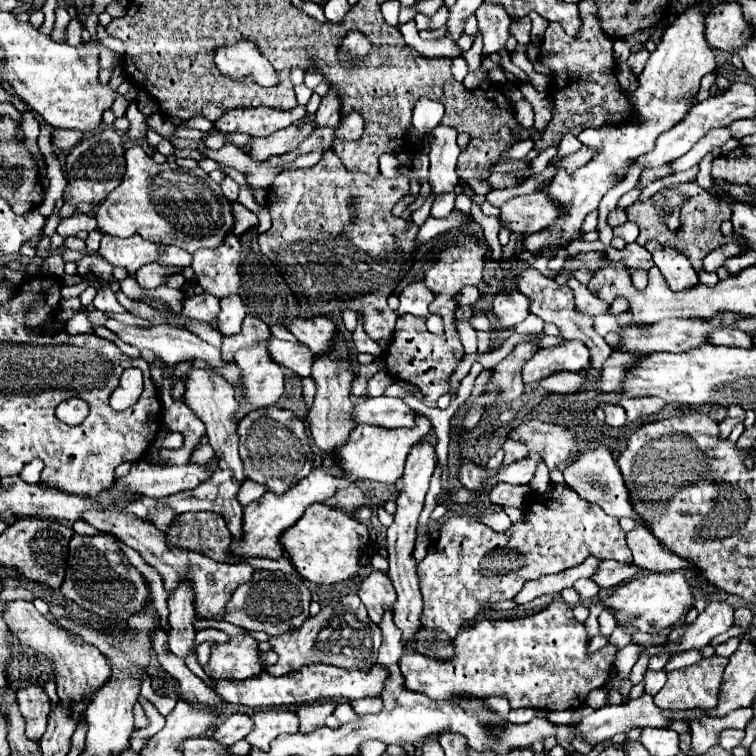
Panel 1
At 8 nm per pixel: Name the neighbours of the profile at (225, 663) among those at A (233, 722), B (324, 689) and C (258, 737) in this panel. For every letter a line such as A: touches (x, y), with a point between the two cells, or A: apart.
A: apart
B: touches (239, 679)
C: apart

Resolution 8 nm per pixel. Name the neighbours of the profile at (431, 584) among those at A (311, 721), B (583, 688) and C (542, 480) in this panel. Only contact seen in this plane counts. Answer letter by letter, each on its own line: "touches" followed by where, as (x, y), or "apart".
A: apart
B: touches (461, 629)
C: touches (544, 490)

